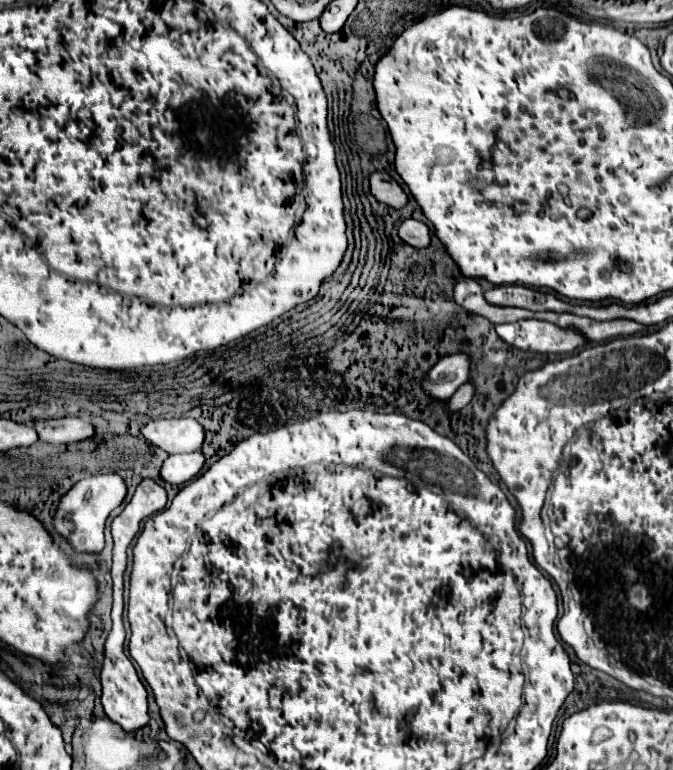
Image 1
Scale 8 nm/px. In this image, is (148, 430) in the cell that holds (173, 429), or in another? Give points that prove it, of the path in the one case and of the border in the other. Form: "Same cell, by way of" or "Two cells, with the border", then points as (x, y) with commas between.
Same cell, by way of (152, 435)

